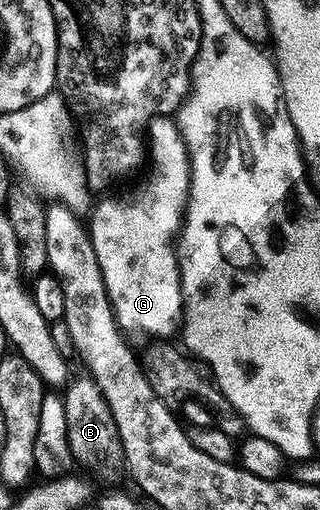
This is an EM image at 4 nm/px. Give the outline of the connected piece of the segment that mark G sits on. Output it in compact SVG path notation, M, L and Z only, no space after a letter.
M159 116L150 119L148 123L148 166L150 162L150 171L146 174L146 179L139 184L135 190L130 190L127 194L122 194L119 198L106 198L103 202L98 202L94 206L94 211L88 217L88 229L92 248L96 248L96 260L100 260L100 272L104 278L104 288L106 296L110 301L110 307L114 310L114 319L118 322L123 331L135 330L138 334L151 334L158 340L170 340L170 337L179 333L180 327L184 321L182 316L182 281L180 280L180 268L178 267L178 248L177 241L182 229L182 220L186 216L186 202L190 199L190 156L186 151L186 141L182 138L178 130L178 123L173 117Z

